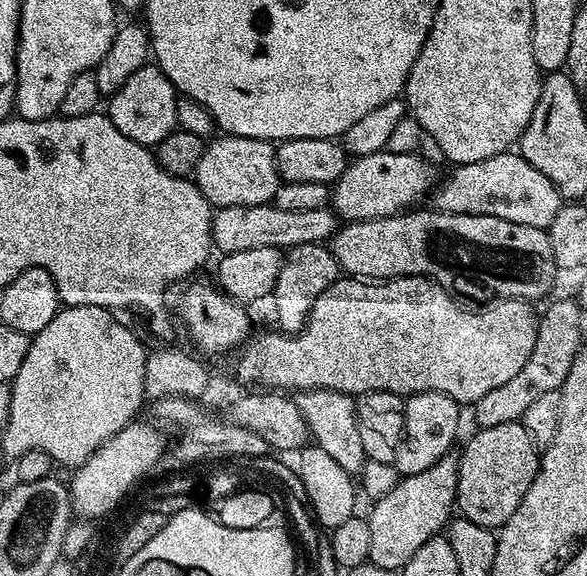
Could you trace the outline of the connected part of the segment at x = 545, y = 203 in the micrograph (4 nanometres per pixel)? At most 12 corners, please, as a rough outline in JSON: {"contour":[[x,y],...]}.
{"contour":[[518,151],[454,165],[443,213],[549,230],[564,203]]}

